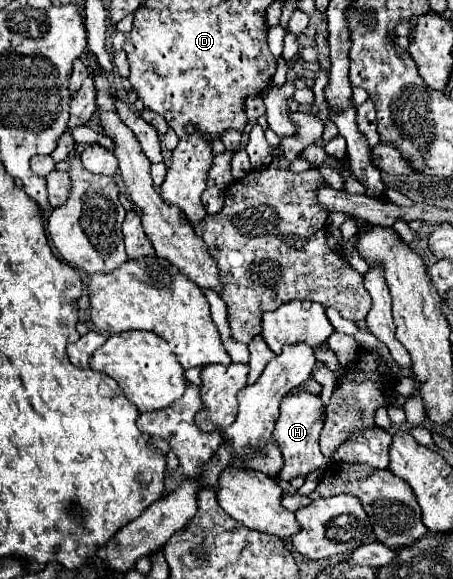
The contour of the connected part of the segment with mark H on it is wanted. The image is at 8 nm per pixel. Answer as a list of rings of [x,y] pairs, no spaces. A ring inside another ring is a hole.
[[[310,393],[290,395],[290,397],[282,399],[280,417],[278,417],[274,433],[272,433],[274,441],[278,443],[282,457],[284,457],[284,465],[278,473],[280,481],[292,481],[294,477],[306,477],[308,473],[324,469],[326,465],[330,465],[328,457],[324,457],[320,453],[320,447],[318,447],[318,435],[320,435],[320,429],[322,429],[320,411],[322,411],[320,399],[310,395]]]

